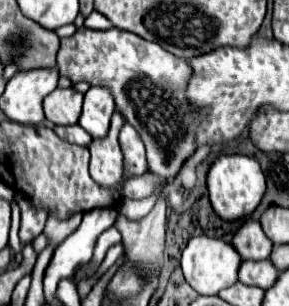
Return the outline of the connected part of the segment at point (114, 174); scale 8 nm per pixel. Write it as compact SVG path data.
M119 112L111 118L111 128L105 138L97 138L89 144L91 178L103 188L117 188L125 178L125 160L119 146L119 130L123 126L123 116Z

